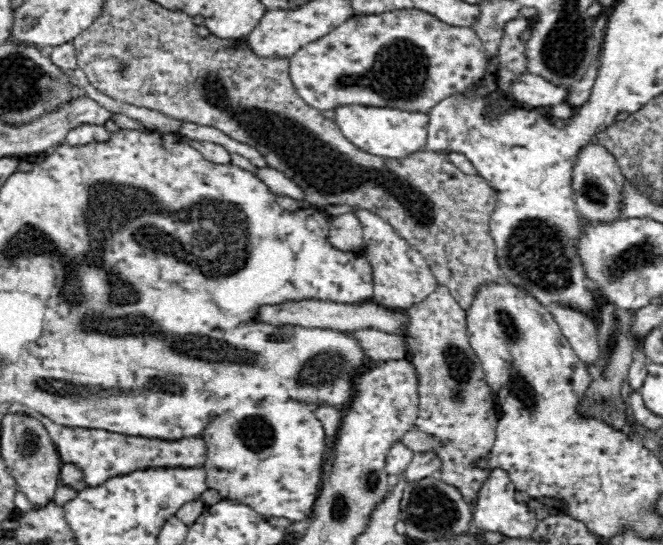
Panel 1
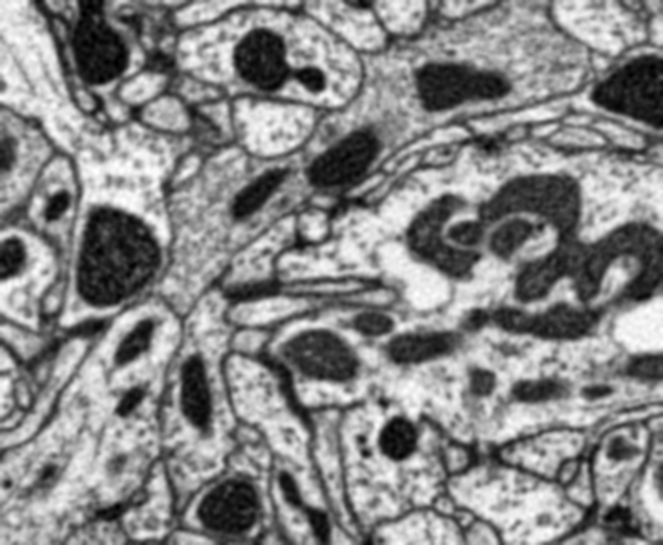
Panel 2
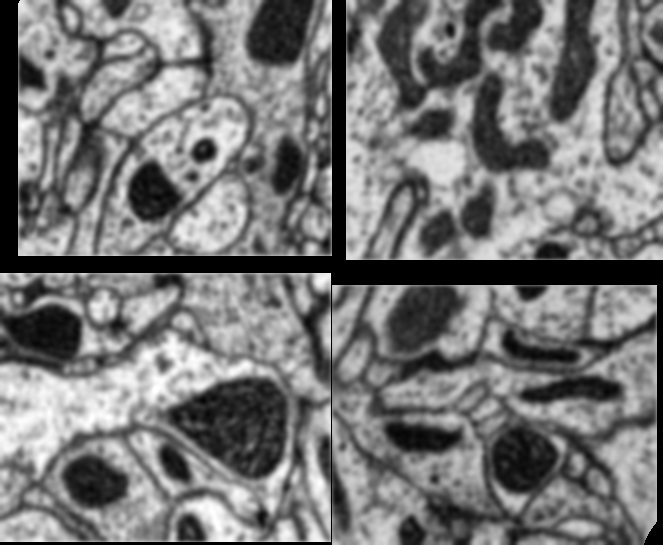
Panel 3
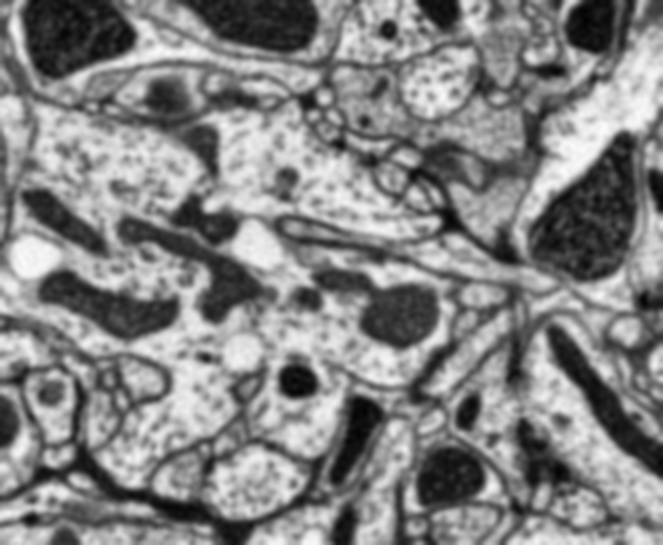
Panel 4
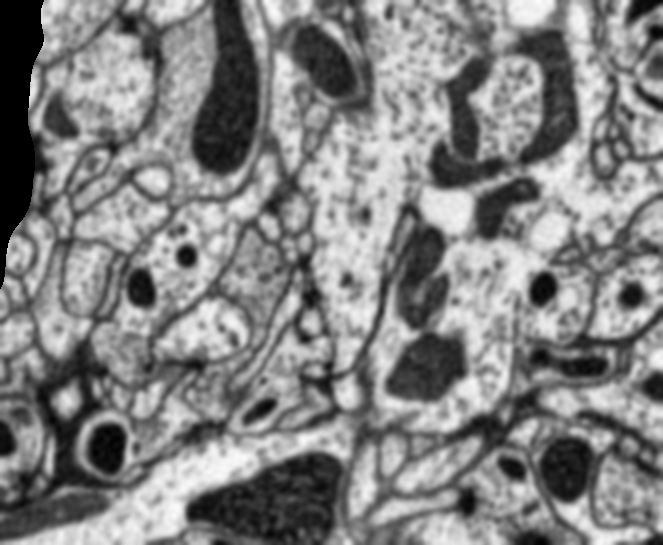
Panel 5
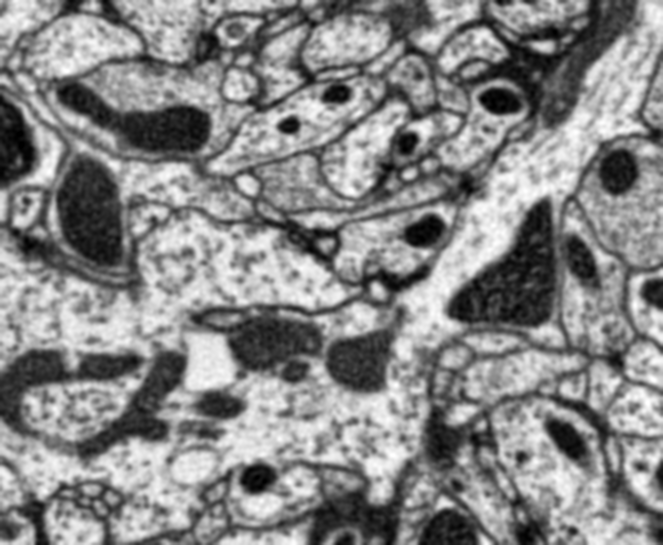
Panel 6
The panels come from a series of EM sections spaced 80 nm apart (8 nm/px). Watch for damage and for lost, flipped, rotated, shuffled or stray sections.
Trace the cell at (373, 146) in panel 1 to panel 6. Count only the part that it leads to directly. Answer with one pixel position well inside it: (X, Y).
(353, 164)

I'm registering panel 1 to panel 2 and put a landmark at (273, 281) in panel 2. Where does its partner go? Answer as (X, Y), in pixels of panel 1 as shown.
(383, 287)

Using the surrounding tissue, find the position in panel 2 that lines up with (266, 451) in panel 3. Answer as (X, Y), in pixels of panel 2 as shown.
(101, 294)

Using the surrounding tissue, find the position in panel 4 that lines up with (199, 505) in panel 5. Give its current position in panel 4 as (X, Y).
(623, 150)

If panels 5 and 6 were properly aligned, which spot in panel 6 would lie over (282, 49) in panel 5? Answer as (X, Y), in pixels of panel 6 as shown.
(94, 168)

